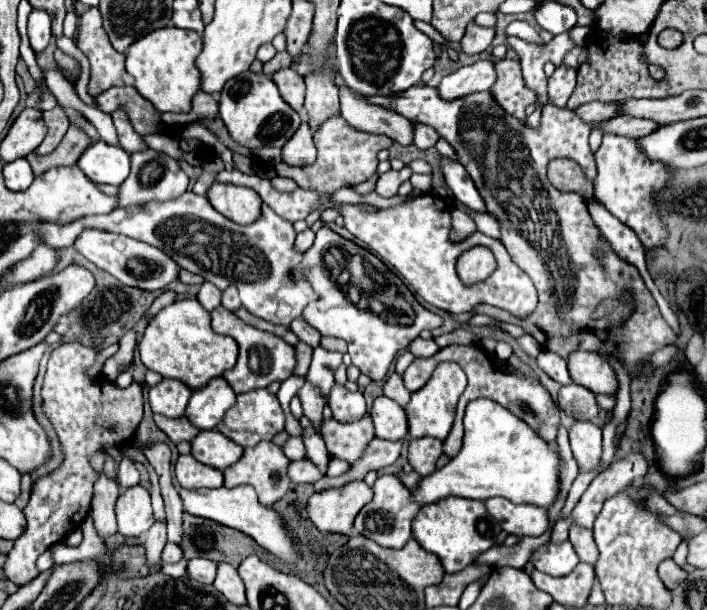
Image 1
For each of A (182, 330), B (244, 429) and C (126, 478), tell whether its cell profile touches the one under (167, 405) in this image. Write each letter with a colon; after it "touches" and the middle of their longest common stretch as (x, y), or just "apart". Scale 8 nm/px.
A: touches (180, 381)
B: apart
C: apart

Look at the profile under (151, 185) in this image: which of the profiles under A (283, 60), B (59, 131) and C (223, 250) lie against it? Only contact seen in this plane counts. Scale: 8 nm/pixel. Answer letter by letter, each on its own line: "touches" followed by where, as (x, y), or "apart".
A: apart
B: apart
C: touches (153, 202)

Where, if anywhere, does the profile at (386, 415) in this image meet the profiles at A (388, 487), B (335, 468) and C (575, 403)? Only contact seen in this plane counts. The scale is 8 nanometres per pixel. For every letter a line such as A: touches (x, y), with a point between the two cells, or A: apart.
A: apart
B: apart
C: apart

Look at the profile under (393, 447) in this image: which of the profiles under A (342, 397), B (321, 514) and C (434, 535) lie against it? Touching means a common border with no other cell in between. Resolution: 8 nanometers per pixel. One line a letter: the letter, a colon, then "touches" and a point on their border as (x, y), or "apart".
A: apart
B: touches (338, 486)
C: apart

